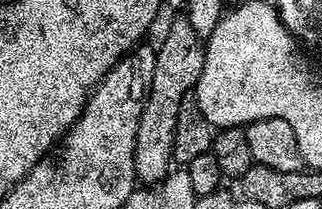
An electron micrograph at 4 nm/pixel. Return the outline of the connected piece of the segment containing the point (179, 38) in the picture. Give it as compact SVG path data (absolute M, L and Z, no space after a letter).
M184 16L173 20L172 27L165 32L164 39L160 42L160 51L157 52L156 63L152 66L152 82L150 78L146 86L144 110L140 114L136 133L134 164L136 177L141 183L162 182L173 169L172 149L174 128L178 124L178 108L184 95L195 91L196 82L202 76L205 45L205 39L198 36L198 32Z

